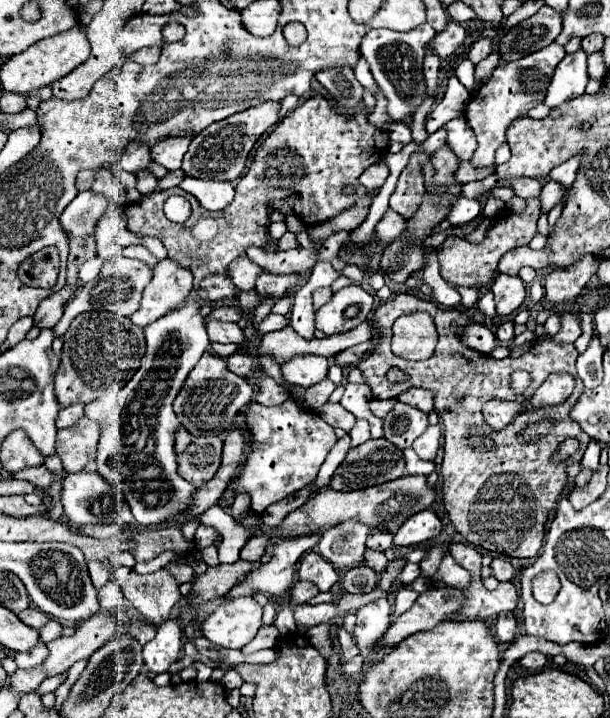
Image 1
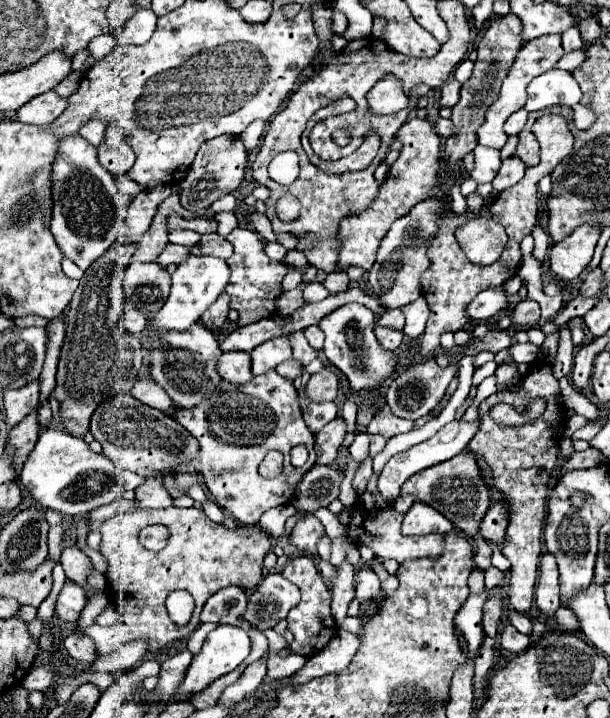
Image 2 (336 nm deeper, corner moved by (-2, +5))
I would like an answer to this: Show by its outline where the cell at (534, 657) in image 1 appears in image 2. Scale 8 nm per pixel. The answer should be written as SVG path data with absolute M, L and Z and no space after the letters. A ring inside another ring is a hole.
M506 624L502 634L500 634L500 646L508 652L514 652L514 654L520 654L526 650L526 646L530 646L530 636L526 634L520 634L514 626Z

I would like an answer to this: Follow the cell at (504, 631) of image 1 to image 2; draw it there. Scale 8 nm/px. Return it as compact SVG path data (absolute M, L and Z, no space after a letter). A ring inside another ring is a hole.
M494 566L488 568L484 574L486 574L486 588L488 588L488 590L494 588L496 584L500 584L500 582L504 580L504 572L500 572L500 570L494 568Z

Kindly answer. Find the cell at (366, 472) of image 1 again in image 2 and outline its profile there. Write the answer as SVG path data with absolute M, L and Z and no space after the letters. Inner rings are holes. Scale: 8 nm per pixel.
M314 466L306 476L296 484L292 506L296 510L304 510L308 514L316 512L318 508L328 506L332 500L338 498L342 474L332 466Z

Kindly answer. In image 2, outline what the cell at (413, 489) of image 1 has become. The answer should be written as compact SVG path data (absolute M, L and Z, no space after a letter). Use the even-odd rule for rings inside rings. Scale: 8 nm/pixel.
M462 452L458 456L454 456L452 460L446 460L444 464L438 464L436 468L426 468L424 472L418 472L416 476L410 476L404 486L402 486L402 494L414 494L418 496L418 500L428 502L430 506L434 506L436 510L440 510L466 538L476 540L474 544L474 564L480 570L490 568L490 558L492 558L492 546L488 544L488 540L484 540L480 536L480 522L484 518L484 514L490 508L490 490L486 486L486 482L482 480L482 472L478 468L478 462L474 458L472 452Z

